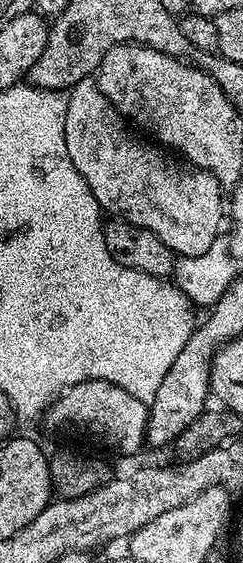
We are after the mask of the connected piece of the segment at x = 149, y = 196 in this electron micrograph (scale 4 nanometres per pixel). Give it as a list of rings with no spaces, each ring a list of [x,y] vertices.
[[[96,77],[84,78],[79,80],[79,84],[69,87],[65,103],[67,156],[71,156],[71,164],[75,164],[79,176],[83,176],[100,209],[114,219],[151,232],[174,255],[189,258],[189,190],[177,190],[179,174],[165,174],[165,170],[171,170],[171,164],[177,163],[178,159],[166,153],[160,145],[148,146],[140,142],[132,134],[134,131],[127,125],[126,119],[109,103],[107,96],[103,96]]]

